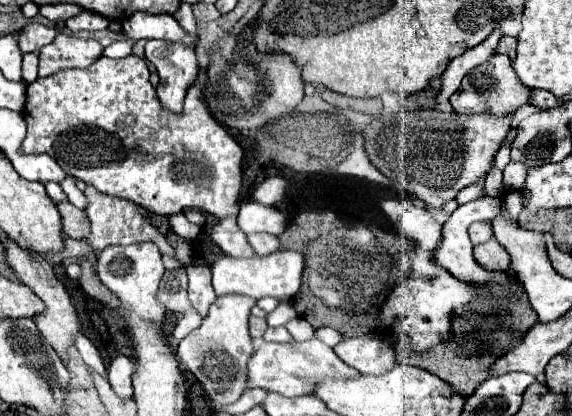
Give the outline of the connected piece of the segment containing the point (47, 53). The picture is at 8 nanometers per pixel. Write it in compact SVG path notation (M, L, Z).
M58 32L54 42L40 50L40 76L54 74L66 68L88 68L100 58L104 46L92 38L78 38L72 34Z

